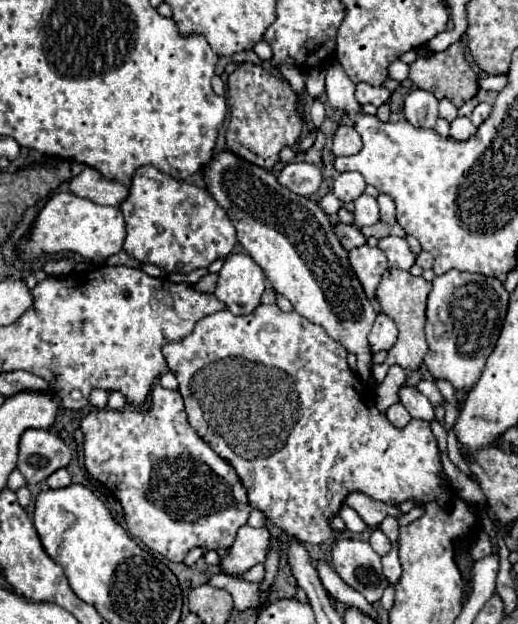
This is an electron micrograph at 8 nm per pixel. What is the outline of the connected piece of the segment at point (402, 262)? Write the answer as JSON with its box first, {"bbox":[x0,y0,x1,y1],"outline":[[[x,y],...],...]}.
{"bbox":[378,235,416,271],"outline":[[[392,235],[390,237],[384,237],[384,239],[380,239],[378,247],[386,253],[390,267],[410,271],[410,267],[416,261],[416,255],[410,251],[408,243],[402,237],[392,237]]]}

